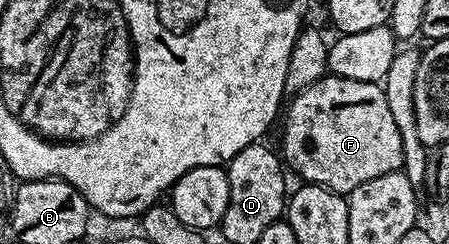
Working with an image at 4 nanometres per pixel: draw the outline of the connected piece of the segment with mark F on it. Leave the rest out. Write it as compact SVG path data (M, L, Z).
M333 75L322 77L289 98L281 125L280 156L289 172L302 177L298 179L303 182L322 185L333 193L349 195L360 183L368 183L368 179L376 179L376 175L397 173L402 168L402 136L396 131L396 119L392 119L392 111L388 111L388 99L384 99L381 84Z

